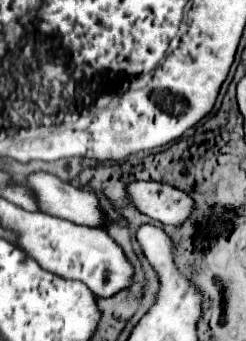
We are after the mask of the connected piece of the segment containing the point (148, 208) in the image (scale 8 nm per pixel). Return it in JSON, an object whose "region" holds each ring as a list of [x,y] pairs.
{"region":[[[154,180],[128,182],[126,196],[142,214],[170,226],[184,222],[192,210],[192,200],[188,198],[188,194],[170,184]]]}

